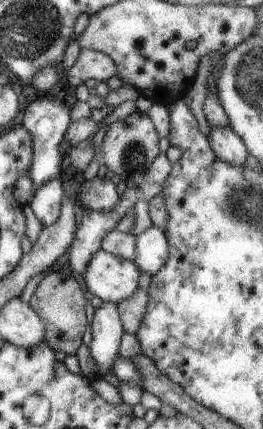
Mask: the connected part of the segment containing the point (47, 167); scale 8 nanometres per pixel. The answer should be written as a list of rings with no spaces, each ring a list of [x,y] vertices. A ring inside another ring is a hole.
[[[40,95],[26,106],[22,122],[33,136],[33,161],[29,177],[33,180],[34,190],[51,178],[60,176],[60,170],[64,166],[61,160],[64,152],[59,148],[59,144],[63,141],[64,133],[71,121],[70,104],[53,96]]]

